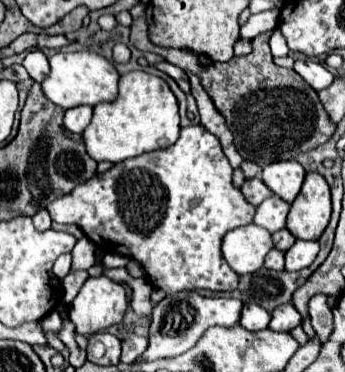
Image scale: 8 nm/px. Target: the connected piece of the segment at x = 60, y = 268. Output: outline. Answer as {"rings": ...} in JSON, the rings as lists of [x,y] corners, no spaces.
{"rings":[[[70,253],[60,255],[60,257],[56,259],[56,263],[54,263],[54,273],[64,277],[64,275],[70,271],[70,261],[72,261],[72,255],[70,255]]]}

